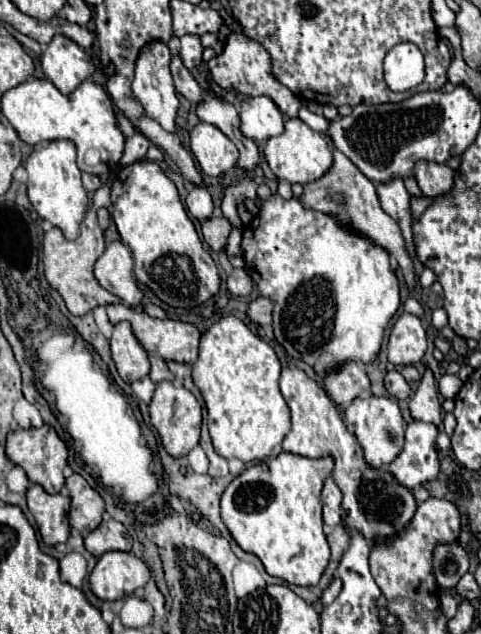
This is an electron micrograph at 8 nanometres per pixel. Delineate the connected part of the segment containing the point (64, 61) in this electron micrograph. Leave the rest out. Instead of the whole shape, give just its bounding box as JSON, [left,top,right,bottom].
[42,35,94,95]

